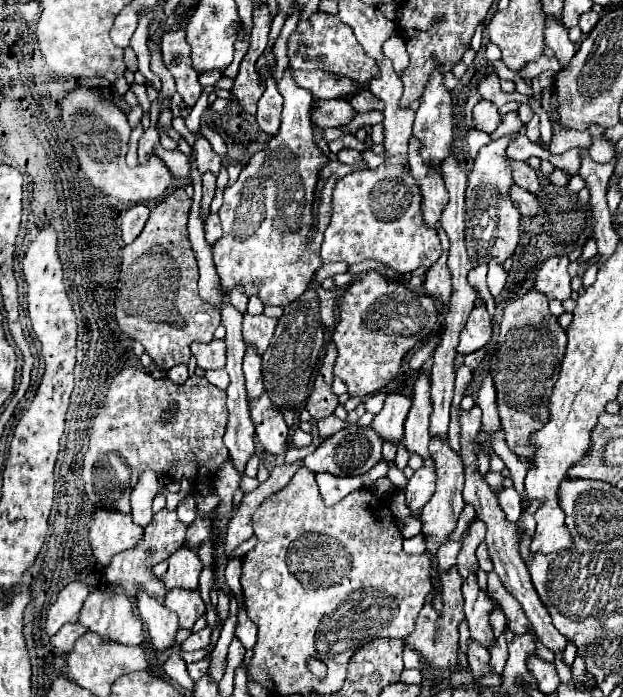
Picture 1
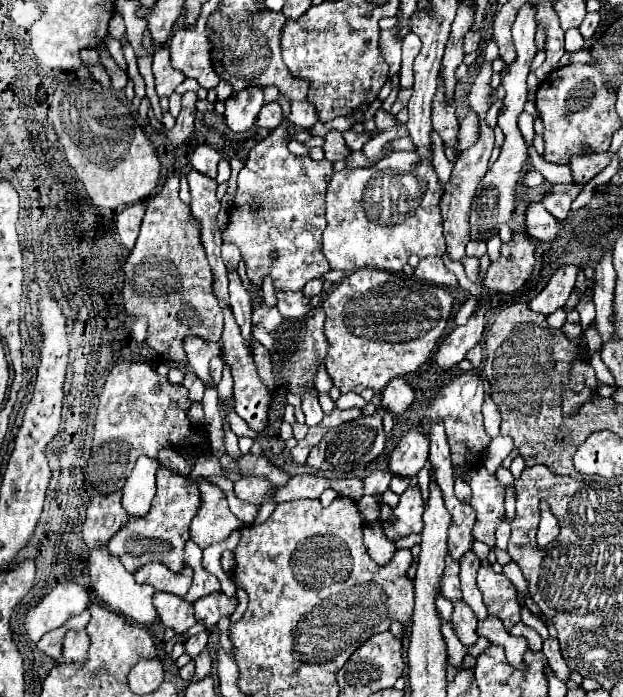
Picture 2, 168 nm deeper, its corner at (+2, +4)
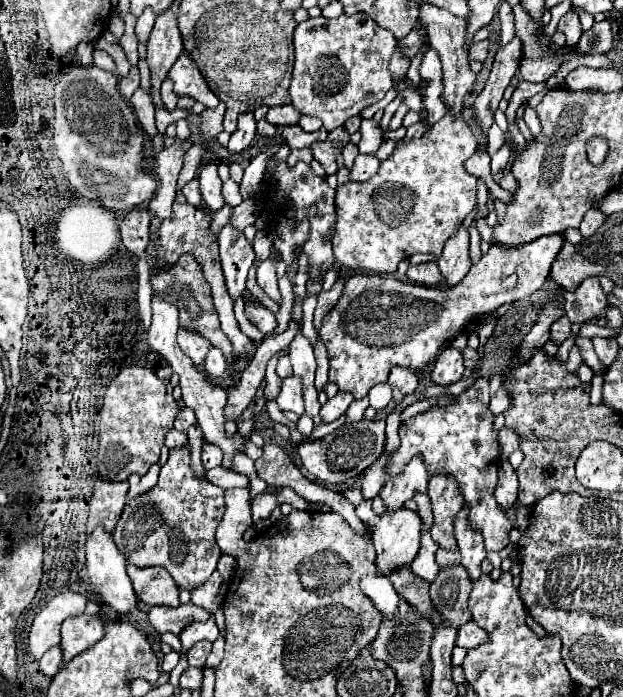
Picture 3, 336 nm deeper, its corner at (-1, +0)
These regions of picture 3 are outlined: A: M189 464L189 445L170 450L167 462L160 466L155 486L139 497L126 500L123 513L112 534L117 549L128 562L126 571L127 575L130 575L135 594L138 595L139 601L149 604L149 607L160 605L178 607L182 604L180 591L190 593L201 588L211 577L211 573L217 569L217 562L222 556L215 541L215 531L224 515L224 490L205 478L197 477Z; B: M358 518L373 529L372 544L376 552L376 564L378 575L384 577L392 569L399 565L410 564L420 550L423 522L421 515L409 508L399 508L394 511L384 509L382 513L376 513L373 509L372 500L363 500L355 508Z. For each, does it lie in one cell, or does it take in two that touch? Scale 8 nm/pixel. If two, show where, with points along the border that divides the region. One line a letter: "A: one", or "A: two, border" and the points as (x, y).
A: two, border (128, 563), (130, 562), (139, 567), (161, 566), (180, 590)
B: one

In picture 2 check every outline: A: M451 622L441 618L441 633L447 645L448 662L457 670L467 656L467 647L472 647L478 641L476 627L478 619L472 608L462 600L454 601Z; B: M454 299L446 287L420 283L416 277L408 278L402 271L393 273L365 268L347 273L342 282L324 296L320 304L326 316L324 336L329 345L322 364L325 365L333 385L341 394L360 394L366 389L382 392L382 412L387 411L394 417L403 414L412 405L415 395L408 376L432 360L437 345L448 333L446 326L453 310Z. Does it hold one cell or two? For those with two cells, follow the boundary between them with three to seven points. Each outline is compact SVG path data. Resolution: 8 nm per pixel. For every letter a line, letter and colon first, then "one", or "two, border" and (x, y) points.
A: two, border (451, 622), (455, 635), (466, 647)
B: two, border (407, 378), (404, 376), (393, 377), (382, 391)

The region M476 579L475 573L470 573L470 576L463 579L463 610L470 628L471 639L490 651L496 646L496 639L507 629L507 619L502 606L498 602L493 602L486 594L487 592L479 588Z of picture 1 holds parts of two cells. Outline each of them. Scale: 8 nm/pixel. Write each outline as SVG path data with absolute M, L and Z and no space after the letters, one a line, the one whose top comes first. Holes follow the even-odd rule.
M470 573L463 579L463 610L468 621L471 639L490 651L496 646L492 626L489 621L490 611L493 611L493 600L486 591L479 588L475 573Z
M493 602L493 611L490 611L489 621L492 626L494 637L497 639L507 629L506 615L498 602Z

